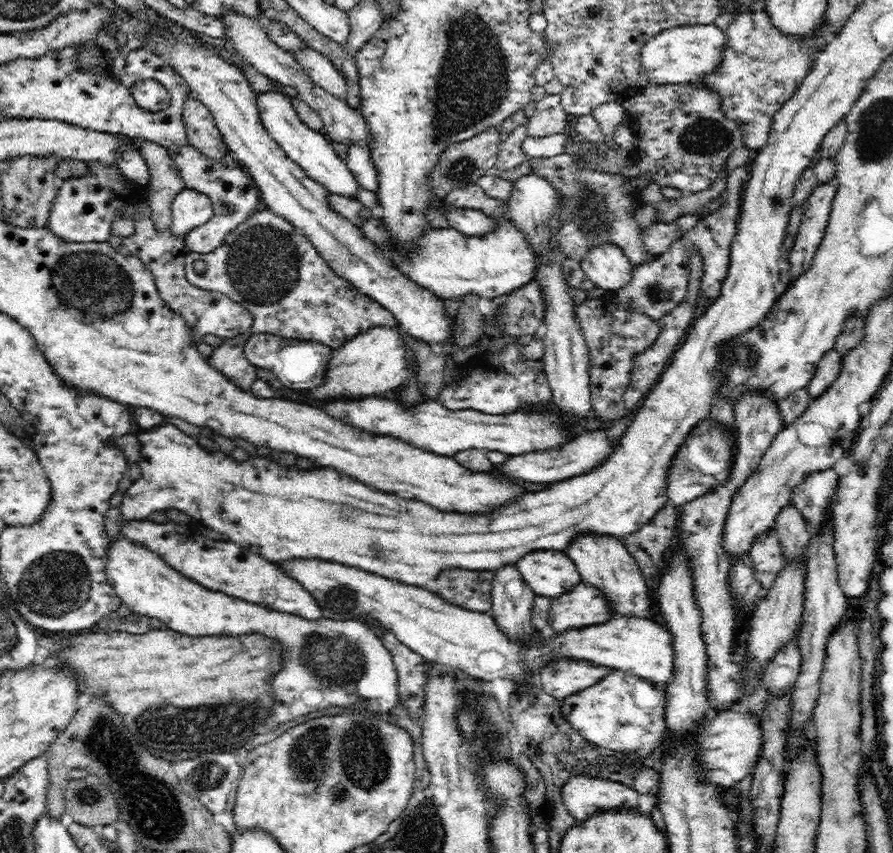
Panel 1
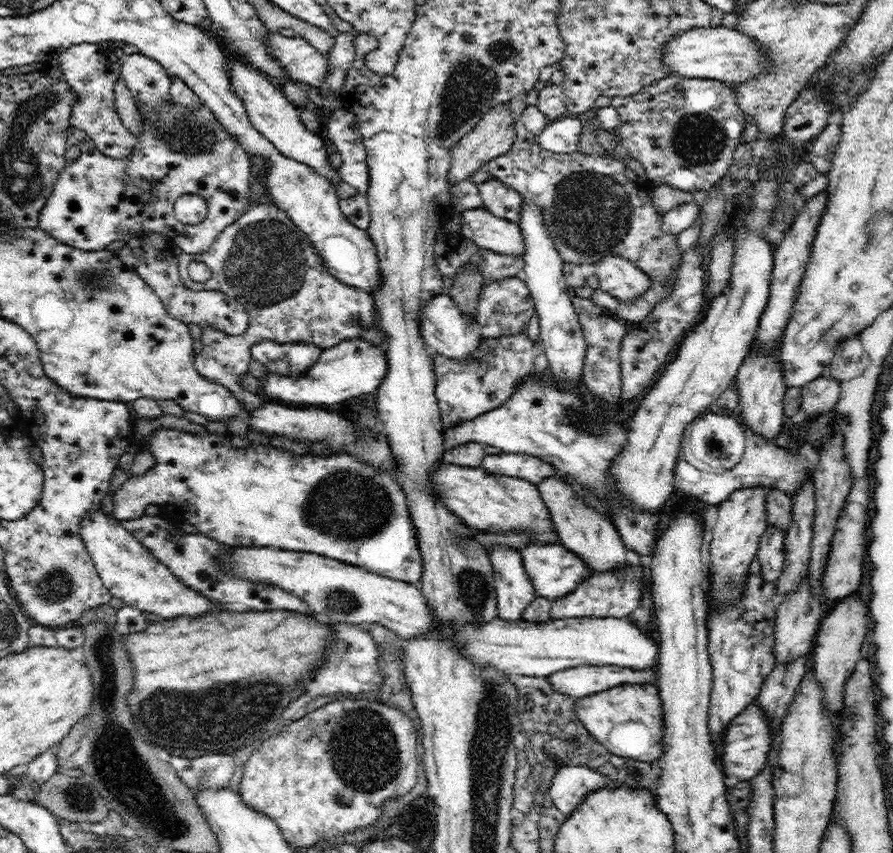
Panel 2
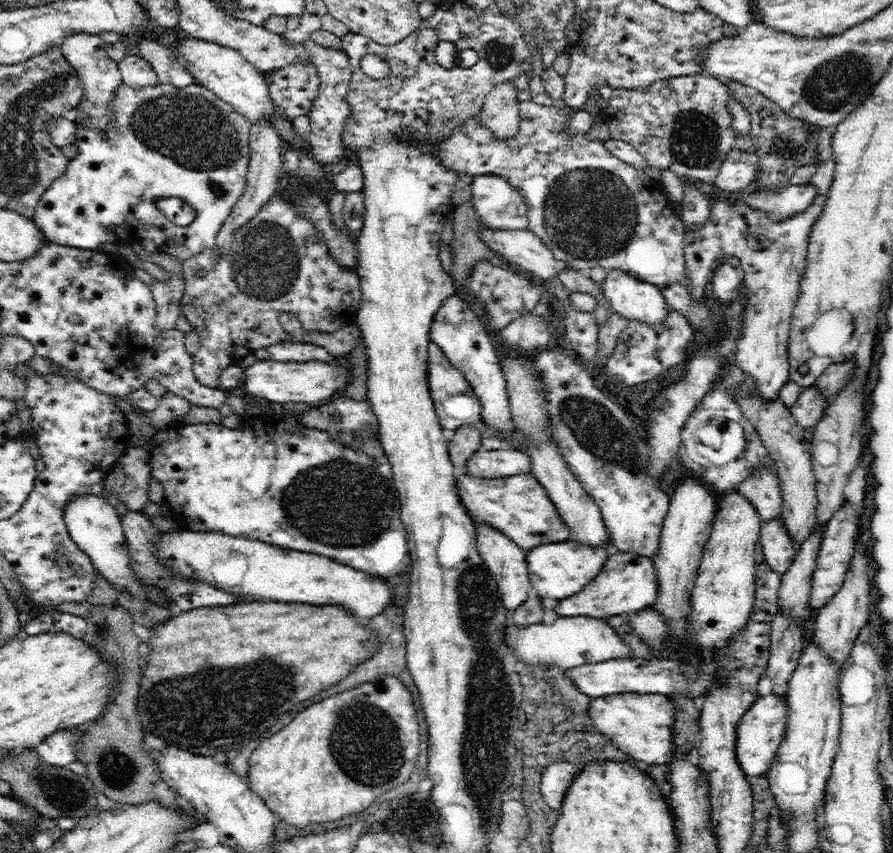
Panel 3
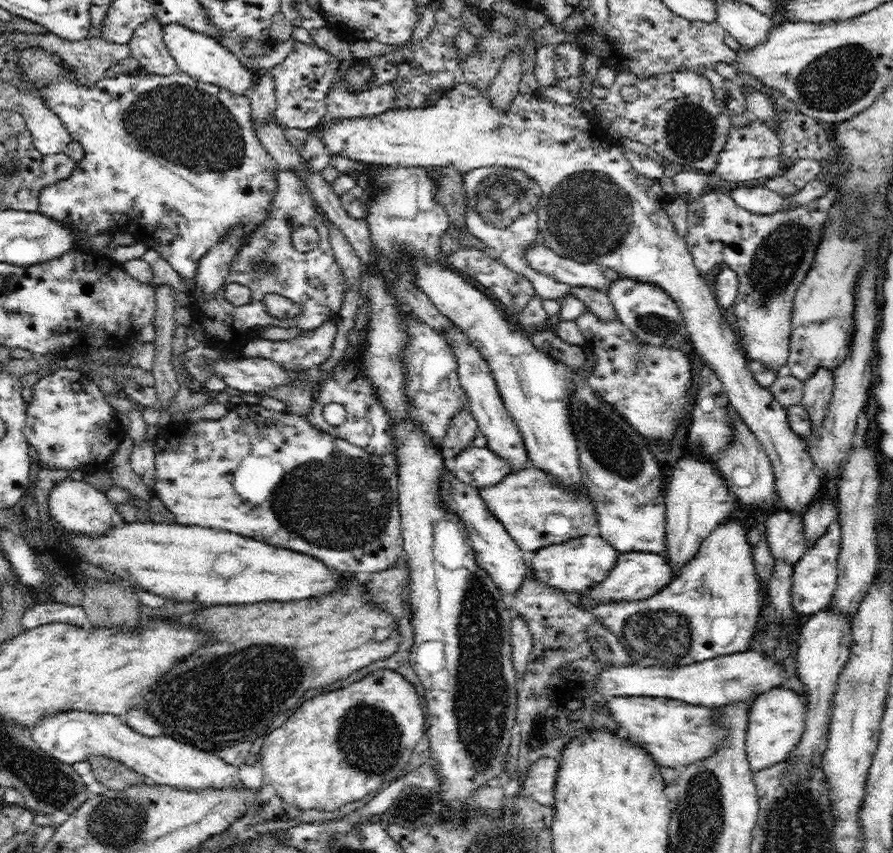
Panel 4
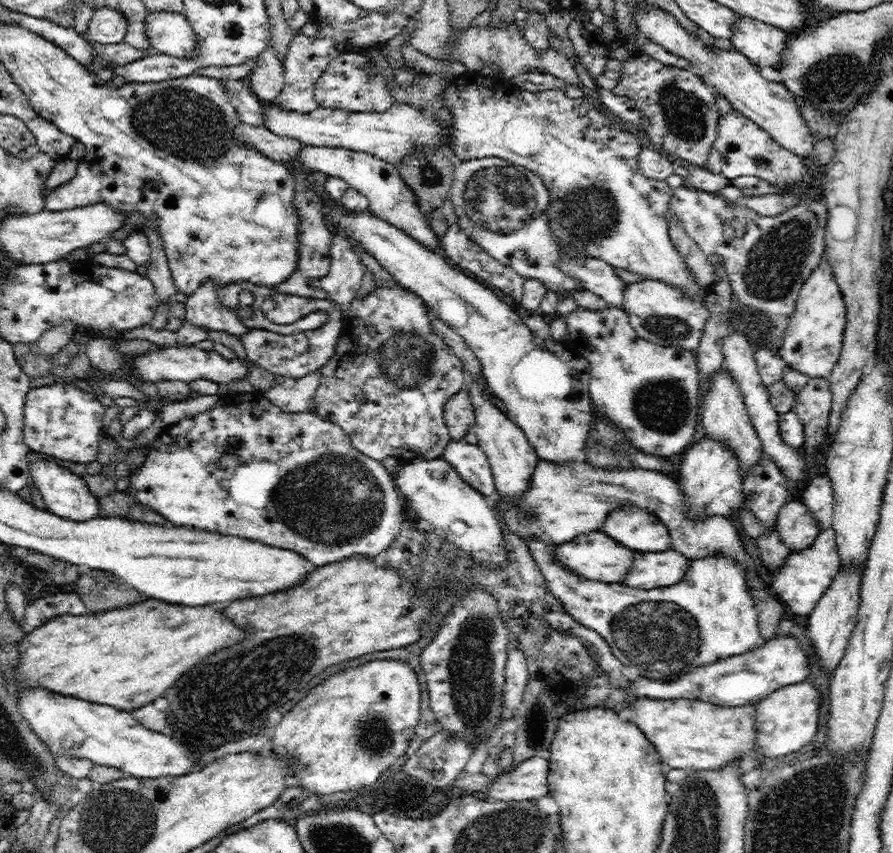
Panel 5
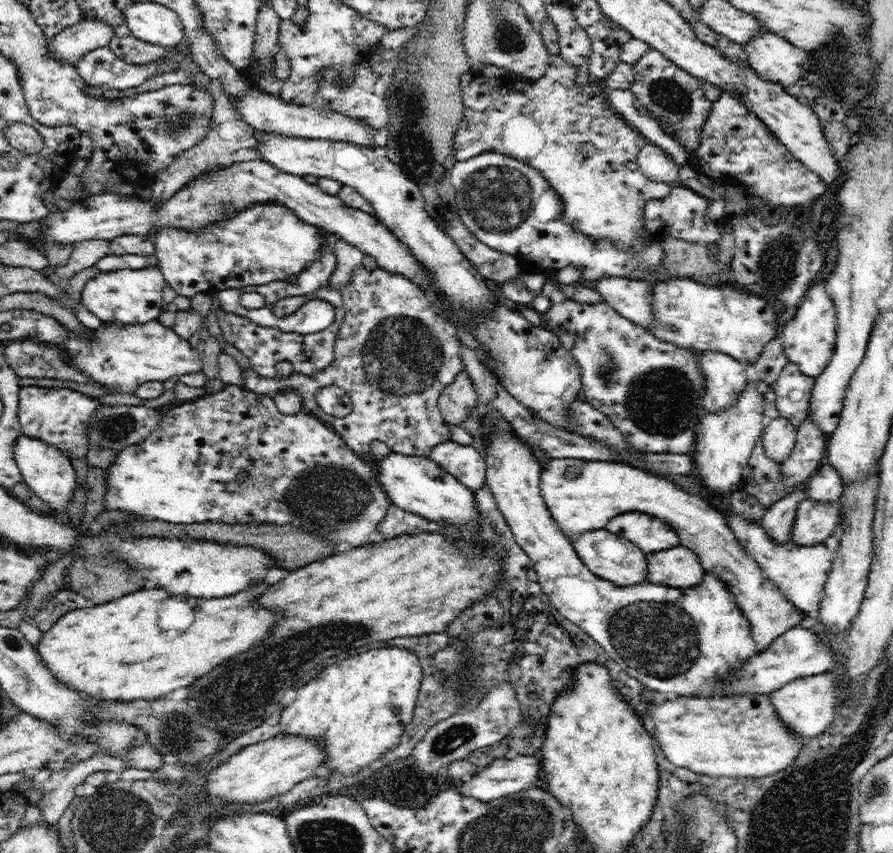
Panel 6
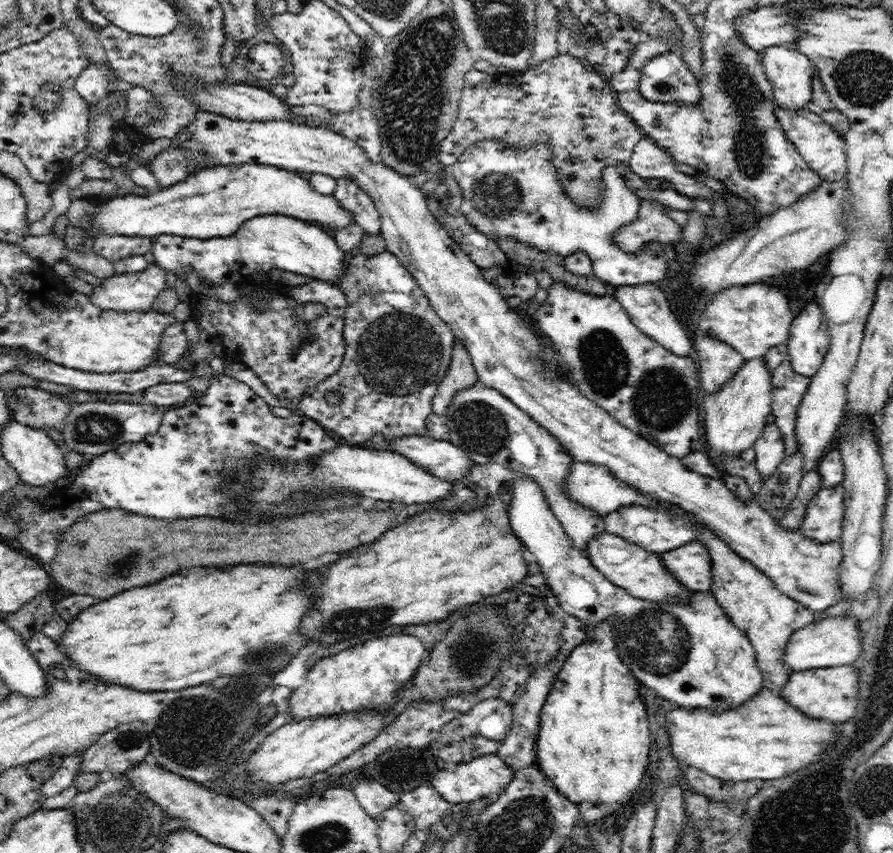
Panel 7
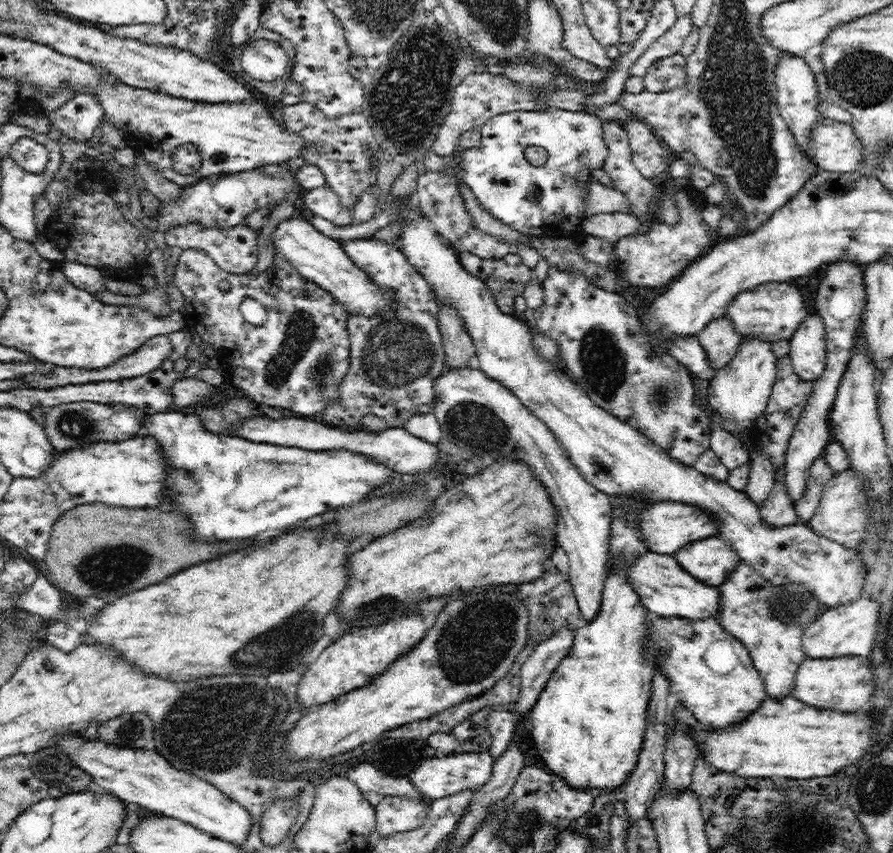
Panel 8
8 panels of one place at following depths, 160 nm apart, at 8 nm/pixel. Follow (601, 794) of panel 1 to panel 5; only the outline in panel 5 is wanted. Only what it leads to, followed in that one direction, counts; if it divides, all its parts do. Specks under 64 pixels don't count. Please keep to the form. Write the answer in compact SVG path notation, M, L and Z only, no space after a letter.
M534 756L524 760L514 770L503 773L490 784L487 792L482 795L491 800L532 800L549 793L547 777L549 760Z

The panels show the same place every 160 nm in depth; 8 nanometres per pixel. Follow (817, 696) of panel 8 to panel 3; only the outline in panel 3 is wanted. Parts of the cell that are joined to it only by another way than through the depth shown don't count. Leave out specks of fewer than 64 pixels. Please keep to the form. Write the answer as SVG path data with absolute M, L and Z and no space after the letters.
M771 693L758 696L754 704L741 716L736 731L736 757L746 777L766 775L782 744L788 724L787 699Z

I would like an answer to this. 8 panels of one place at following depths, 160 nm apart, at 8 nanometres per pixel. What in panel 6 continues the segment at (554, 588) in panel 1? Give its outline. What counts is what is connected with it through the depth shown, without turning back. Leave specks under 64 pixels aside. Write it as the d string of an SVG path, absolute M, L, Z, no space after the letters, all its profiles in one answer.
M600 528L583 532L573 544L577 555L584 561L585 567L600 578L612 581L620 586L647 582L647 554L626 537L618 536L605 528Z

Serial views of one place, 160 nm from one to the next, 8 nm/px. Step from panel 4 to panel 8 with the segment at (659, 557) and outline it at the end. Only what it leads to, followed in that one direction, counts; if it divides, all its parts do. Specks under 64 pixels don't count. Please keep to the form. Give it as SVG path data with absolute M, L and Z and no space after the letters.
M716 534L696 540L673 555L688 574L708 586L720 586L740 561L730 543Z

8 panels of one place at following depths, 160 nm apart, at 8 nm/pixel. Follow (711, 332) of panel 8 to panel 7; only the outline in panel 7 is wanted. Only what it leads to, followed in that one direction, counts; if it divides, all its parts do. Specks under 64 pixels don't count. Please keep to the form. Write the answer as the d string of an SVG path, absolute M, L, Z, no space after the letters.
M696 335L692 340L699 359L700 387L703 394L714 394L740 370L743 356L712 335Z

